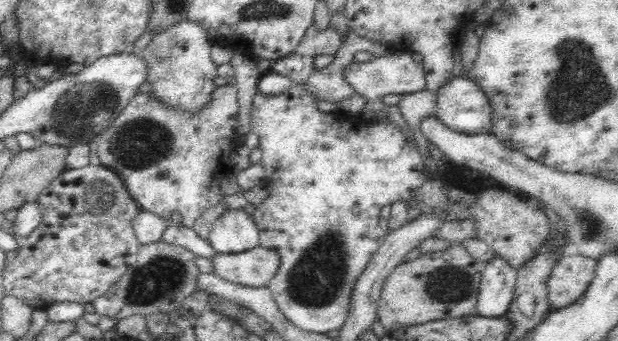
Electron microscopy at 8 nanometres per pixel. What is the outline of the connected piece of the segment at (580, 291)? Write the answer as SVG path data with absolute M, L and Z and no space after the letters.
M581 253L559 256L547 284L552 310L568 307L584 294L593 278L596 264L597 259Z

